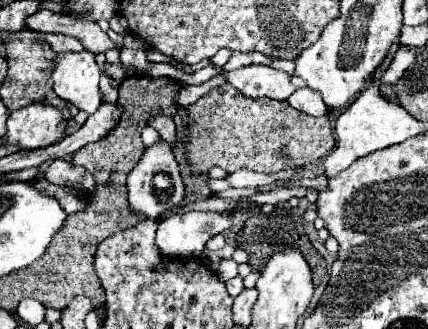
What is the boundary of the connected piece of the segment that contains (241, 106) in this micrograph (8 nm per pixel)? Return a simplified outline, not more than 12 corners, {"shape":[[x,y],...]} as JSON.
{"shape":[[231,84],[187,110],[189,174],[325,158],[329,116]]}

